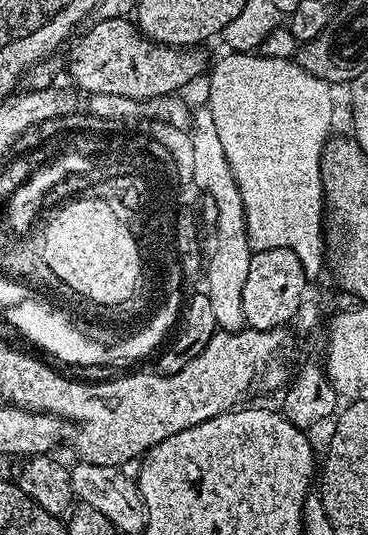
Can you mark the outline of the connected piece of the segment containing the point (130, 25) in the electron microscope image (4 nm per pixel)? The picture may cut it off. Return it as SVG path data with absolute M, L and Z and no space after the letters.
M128 16L94 20L94 25L76 38L77 46L69 53L69 73L78 85L78 90L86 89L86 94L102 93L103 95L123 95L131 102L145 101L149 97L167 96L181 91L184 85L189 85L201 72L204 74L205 57L197 47L174 47L161 45L145 36Z

